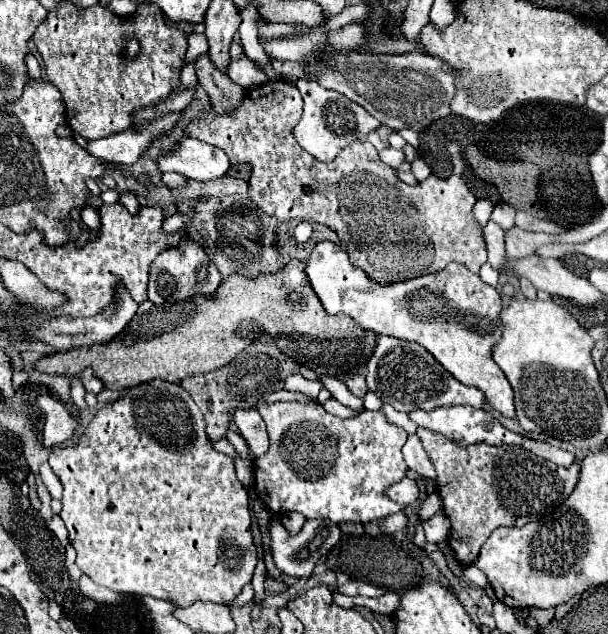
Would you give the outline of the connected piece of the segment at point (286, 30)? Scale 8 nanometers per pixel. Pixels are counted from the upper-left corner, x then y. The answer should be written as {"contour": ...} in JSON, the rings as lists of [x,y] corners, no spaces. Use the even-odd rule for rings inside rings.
{"contour":[[[259,21],[259,35],[261,35],[261,39],[289,37],[289,33],[293,33],[293,31],[295,31],[293,25],[281,25],[281,23],[265,23],[265,21]]]}

